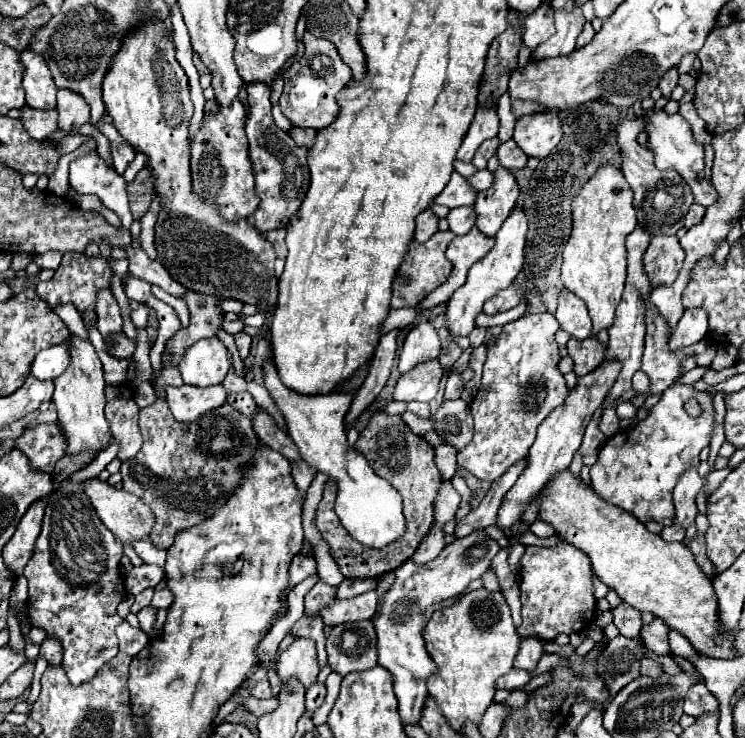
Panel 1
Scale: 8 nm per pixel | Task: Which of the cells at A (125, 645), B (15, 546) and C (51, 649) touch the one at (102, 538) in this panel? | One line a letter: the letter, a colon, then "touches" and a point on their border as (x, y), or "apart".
A: touches (116, 635)
B: touches (37, 537)
C: touches (60, 645)

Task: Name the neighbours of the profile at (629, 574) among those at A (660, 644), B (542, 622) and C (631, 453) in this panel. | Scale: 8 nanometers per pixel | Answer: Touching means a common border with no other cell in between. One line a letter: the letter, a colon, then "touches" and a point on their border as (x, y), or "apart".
A: touches (664, 621)
B: touches (582, 551)
C: touches (616, 505)

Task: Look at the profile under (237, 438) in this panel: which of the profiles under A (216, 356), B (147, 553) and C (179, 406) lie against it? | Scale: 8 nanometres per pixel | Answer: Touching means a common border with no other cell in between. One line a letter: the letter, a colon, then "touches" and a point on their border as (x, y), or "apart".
A: apart
B: touches (155, 545)
C: touches (192, 420)

